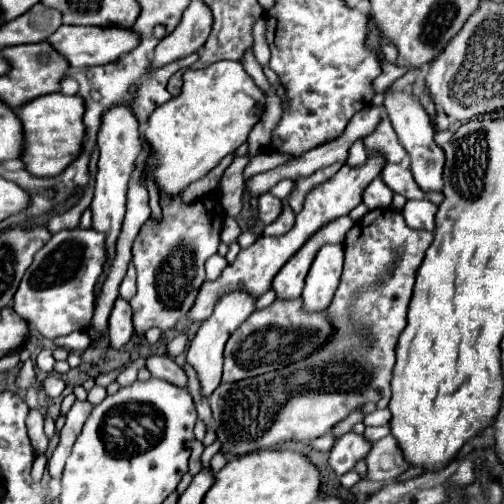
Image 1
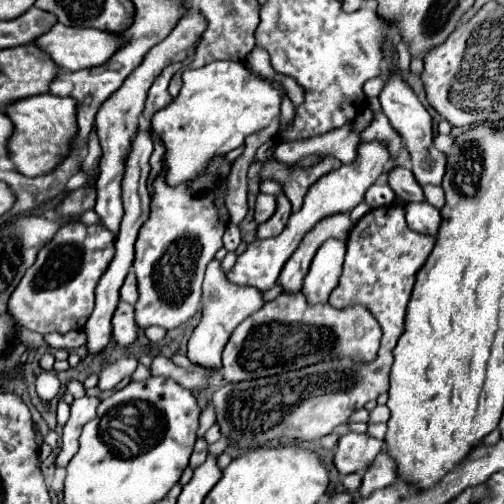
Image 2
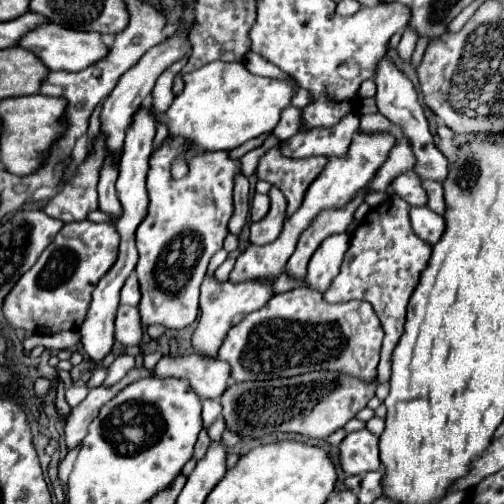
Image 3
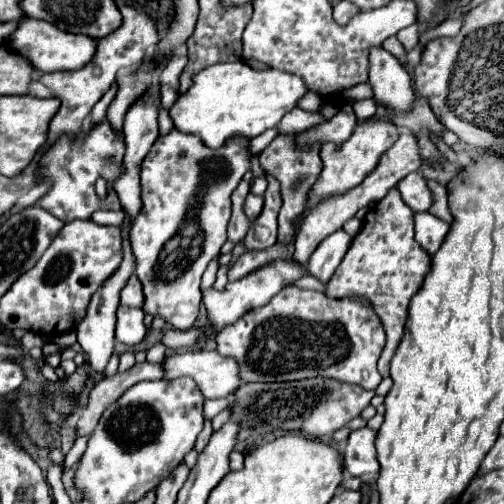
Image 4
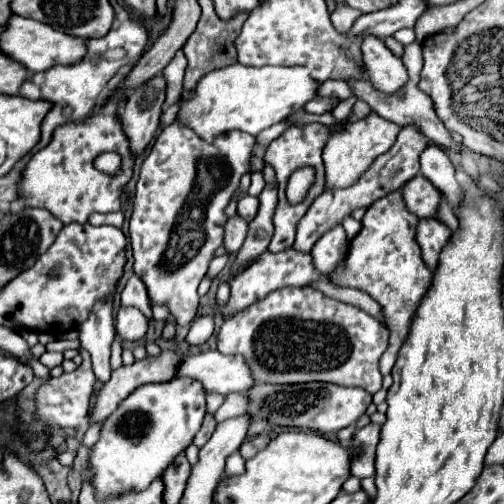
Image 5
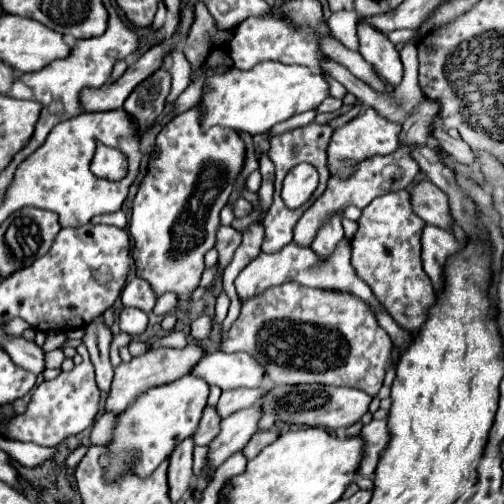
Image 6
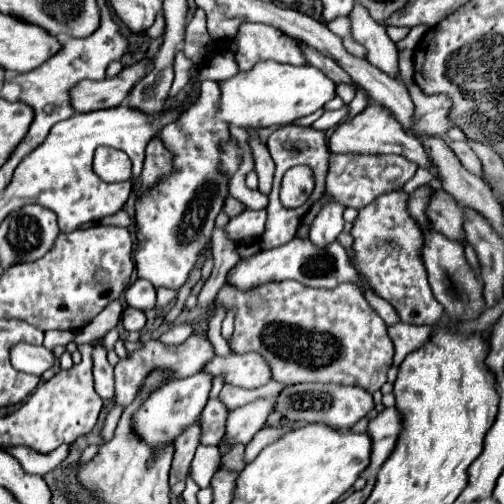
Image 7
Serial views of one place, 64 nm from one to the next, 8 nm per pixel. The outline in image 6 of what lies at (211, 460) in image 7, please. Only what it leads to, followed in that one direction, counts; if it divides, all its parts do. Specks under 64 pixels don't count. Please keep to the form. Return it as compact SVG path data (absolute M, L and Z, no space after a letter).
M196 446L196 450L194 450L194 474L200 476L204 472L206 464L208 464L208 448Z

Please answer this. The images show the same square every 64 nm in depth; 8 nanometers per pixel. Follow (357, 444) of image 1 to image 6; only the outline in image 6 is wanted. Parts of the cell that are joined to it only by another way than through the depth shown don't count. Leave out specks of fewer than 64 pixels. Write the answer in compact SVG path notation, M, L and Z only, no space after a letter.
M372 420L370 424L366 424L360 432L360 436L366 440L366 448L364 448L364 458L360 464L358 474L360 476L372 476L376 470L376 464L380 462L380 456L386 448L386 444L390 442L390 428L388 428L388 420Z

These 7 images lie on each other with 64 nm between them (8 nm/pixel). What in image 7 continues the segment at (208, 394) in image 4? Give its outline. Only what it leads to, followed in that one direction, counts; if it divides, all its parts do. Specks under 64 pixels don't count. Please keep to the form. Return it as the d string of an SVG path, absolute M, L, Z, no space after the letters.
M258 352L234 354L228 358L214 356L214 360L204 366L204 370L210 372L212 376L218 376L224 372L224 382L240 388L248 388L248 390L260 388L272 378L268 364L264 364L264 358Z

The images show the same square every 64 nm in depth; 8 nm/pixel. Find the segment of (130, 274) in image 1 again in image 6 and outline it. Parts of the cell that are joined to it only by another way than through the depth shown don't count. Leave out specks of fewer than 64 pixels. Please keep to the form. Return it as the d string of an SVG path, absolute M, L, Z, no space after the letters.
M132 278L124 286L120 300L124 306L132 306L132 308L138 308L148 314L148 312L152 312L154 304L156 304L156 294L152 292L152 286L146 280Z

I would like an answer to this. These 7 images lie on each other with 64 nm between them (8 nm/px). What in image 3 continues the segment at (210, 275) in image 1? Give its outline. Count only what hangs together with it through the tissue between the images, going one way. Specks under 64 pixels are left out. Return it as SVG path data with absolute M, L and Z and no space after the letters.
M206 275L200 287L200 324L192 336L194 350L204 356L216 356L218 348L226 336L226 332L238 324L246 314L262 308L274 296L274 284L264 284L264 280L248 280L248 282L219 283L215 276Z

